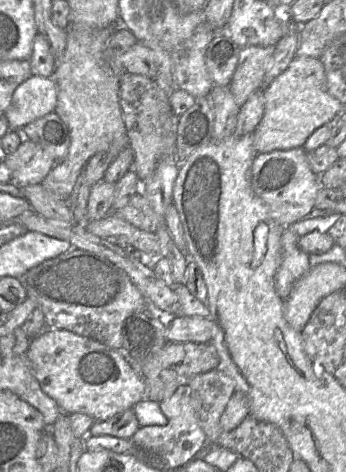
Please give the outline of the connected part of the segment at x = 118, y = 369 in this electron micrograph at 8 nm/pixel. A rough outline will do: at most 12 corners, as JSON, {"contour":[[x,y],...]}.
{"contour":[[45,329],[27,356],[63,413],[104,421],[145,399],[124,353]]}

